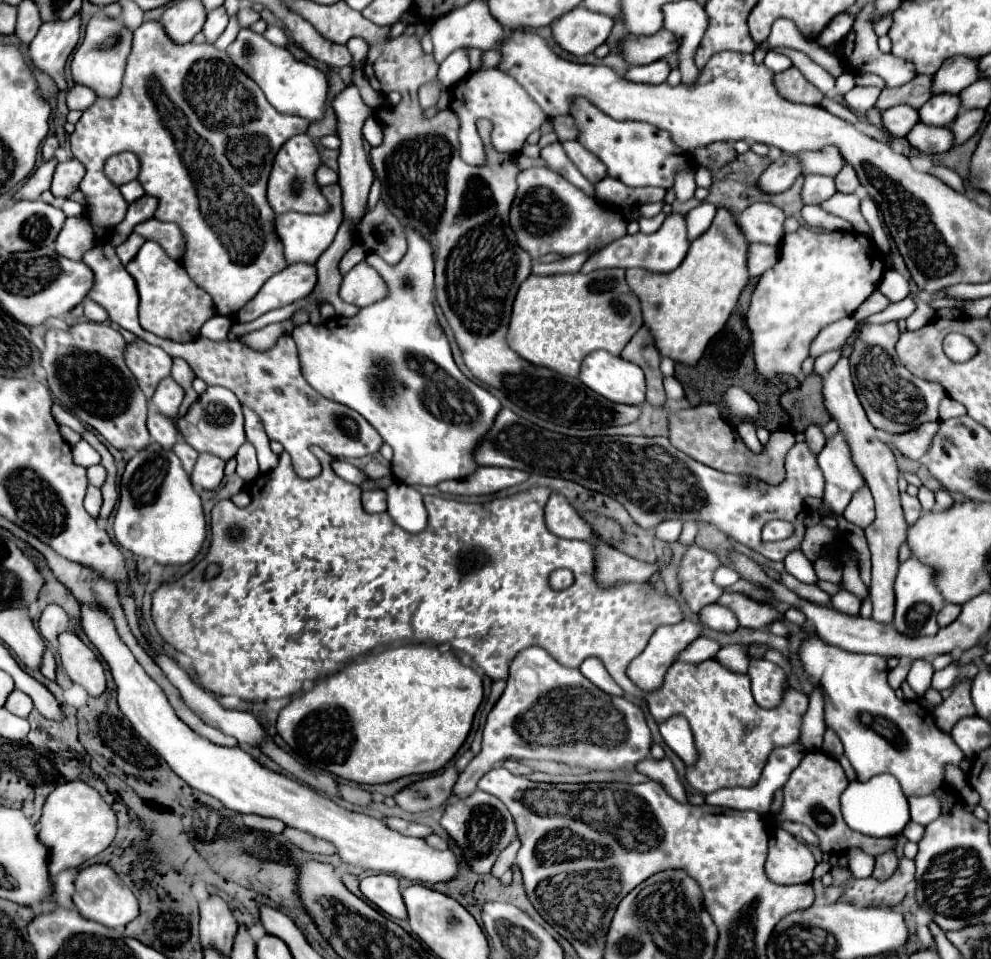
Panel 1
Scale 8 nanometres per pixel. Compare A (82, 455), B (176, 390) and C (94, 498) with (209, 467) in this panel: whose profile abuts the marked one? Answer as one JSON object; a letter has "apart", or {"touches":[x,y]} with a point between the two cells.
{"A":"apart","B":"apart","C":"apart"}

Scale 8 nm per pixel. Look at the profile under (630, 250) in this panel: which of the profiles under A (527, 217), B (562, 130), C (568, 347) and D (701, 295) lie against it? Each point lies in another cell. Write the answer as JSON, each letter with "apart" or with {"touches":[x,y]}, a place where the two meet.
{"A":{"touches":[608,244]},"B":"apart","C":{"touches":[601,268]},"D":{"touches":[662,272]}}

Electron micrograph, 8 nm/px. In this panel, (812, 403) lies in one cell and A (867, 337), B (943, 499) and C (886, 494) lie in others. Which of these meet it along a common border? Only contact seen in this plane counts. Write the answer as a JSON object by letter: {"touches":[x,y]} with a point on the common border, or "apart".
{"A":"apart","B":"apart","C":{"touches":[823,400]}}

